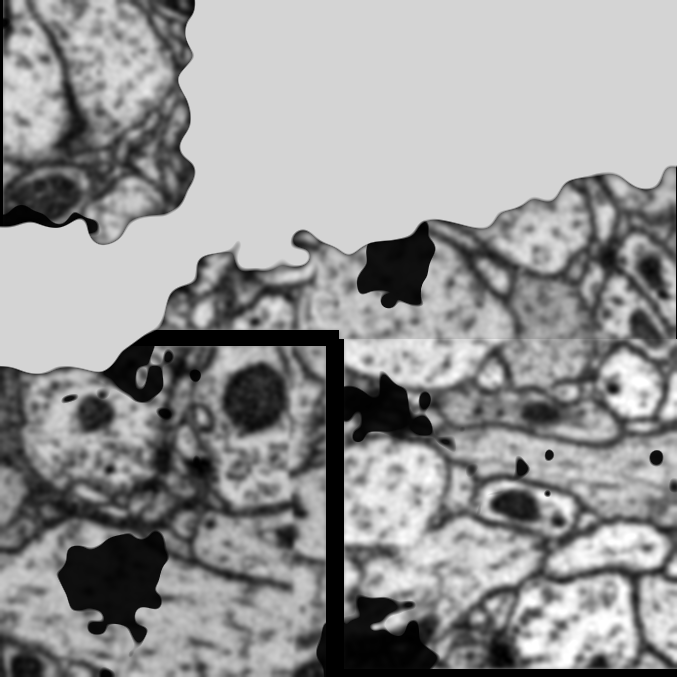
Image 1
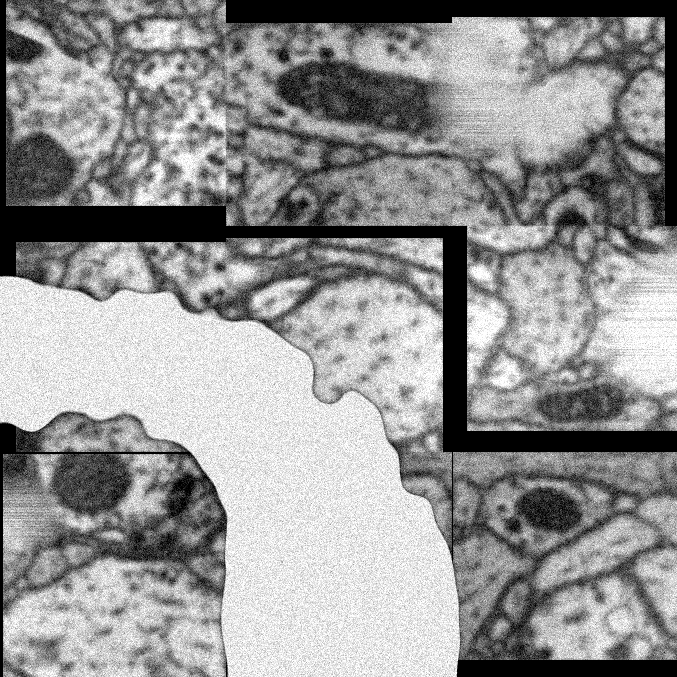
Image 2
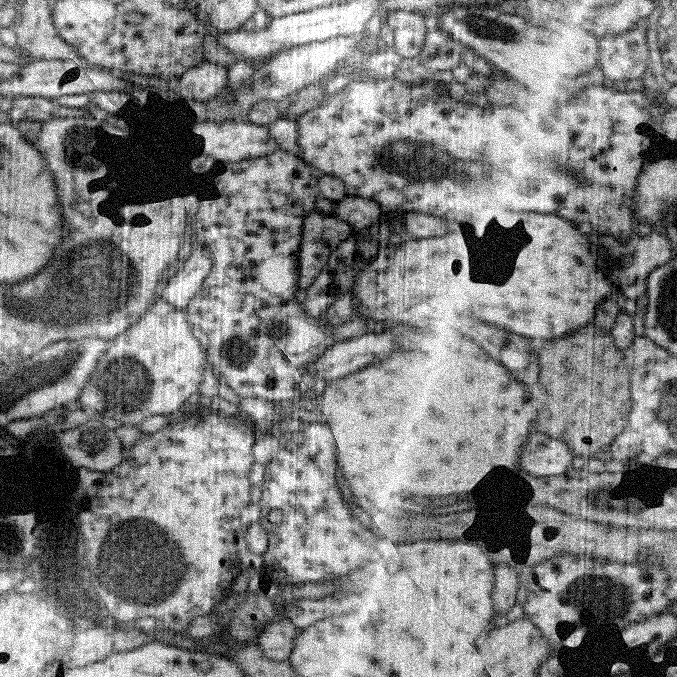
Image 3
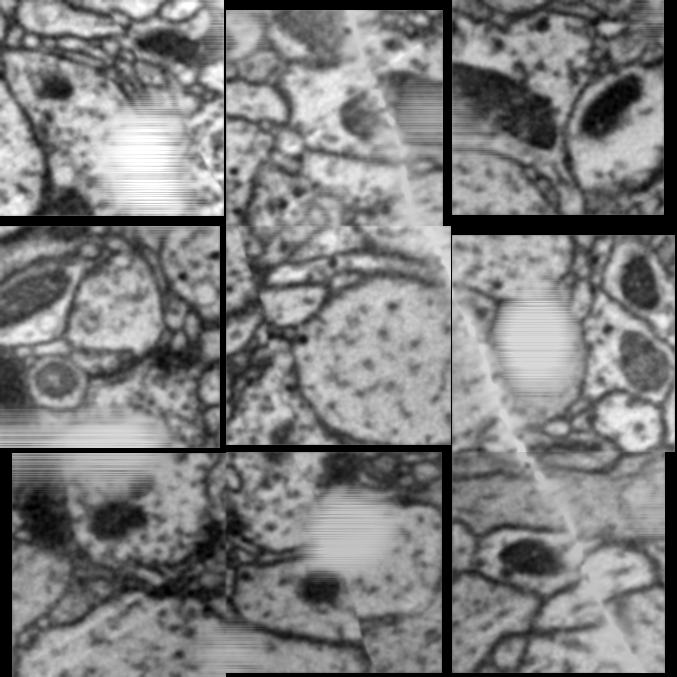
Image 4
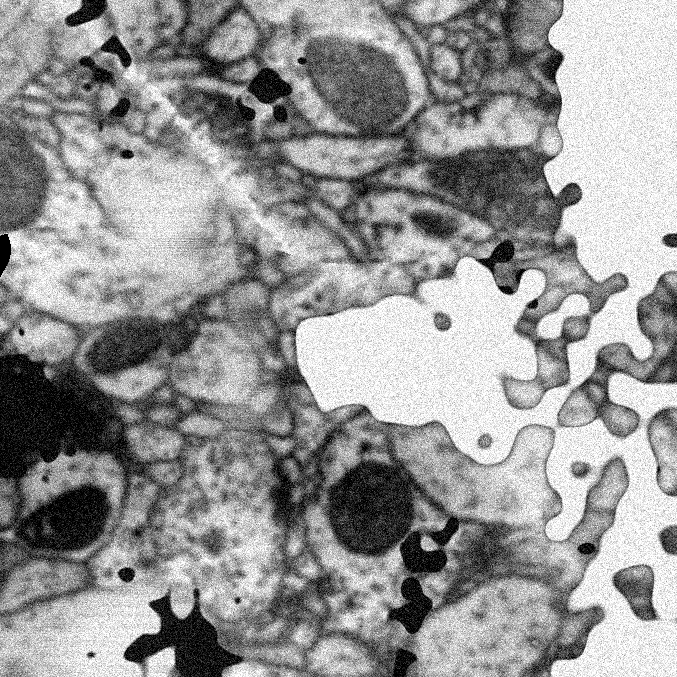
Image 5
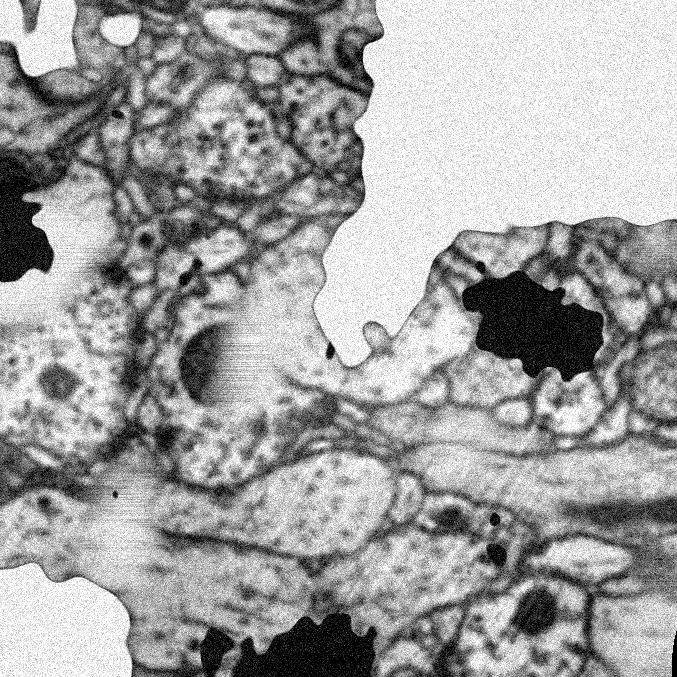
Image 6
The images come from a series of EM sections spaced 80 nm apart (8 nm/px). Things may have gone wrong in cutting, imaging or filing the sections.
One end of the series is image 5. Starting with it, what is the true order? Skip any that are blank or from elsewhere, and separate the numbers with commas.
5, 6, 1, 4, 2, 3

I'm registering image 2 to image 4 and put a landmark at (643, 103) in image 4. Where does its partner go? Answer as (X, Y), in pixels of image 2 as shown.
(586, 93)

